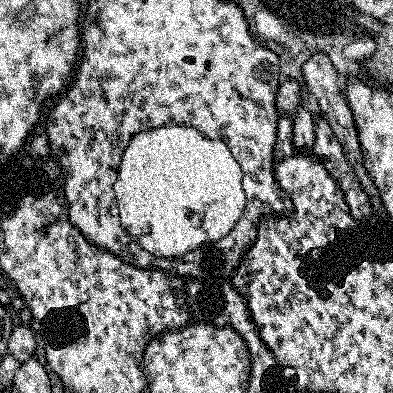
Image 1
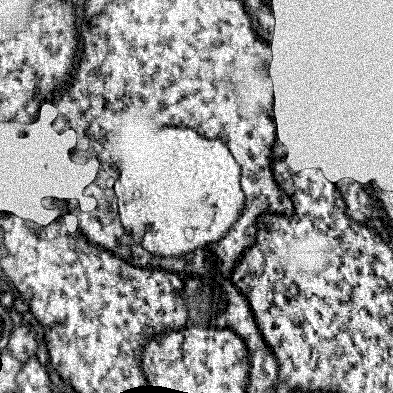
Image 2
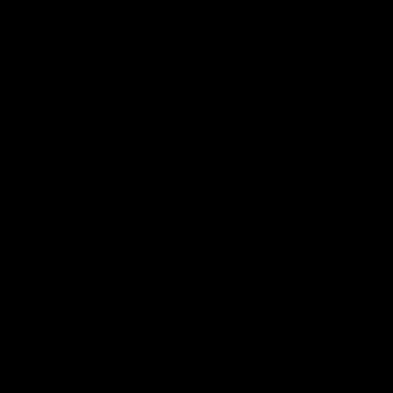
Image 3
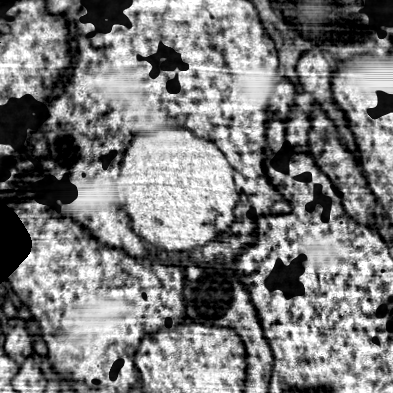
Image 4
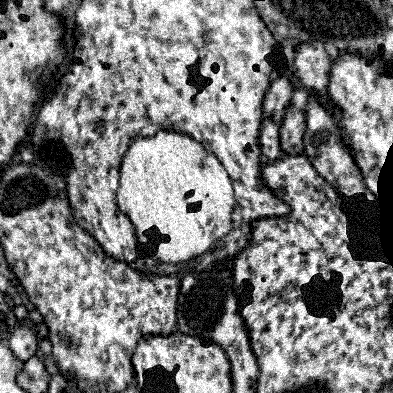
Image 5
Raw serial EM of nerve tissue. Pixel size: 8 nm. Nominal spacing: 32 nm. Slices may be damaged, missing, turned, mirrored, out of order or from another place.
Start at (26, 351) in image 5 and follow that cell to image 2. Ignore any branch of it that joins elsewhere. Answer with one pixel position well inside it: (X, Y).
(22, 344)

